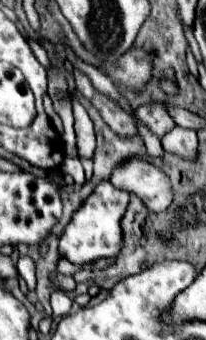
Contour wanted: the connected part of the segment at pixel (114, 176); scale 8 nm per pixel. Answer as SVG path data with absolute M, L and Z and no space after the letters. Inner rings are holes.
M127 159L115 165L109 181L117 189L135 193L141 201L145 201L145 205L153 213L165 211L171 205L173 191L171 191L169 179L159 167L147 161Z

